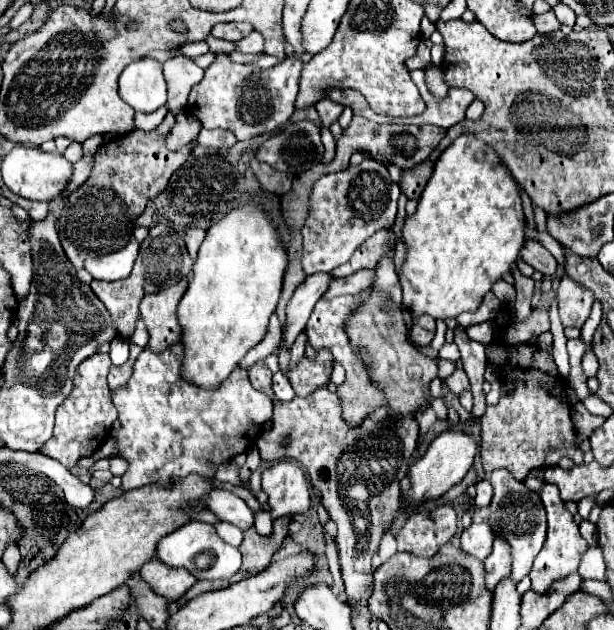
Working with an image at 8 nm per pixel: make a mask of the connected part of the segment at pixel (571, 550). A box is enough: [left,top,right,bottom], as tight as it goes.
[529,483,589,593]

